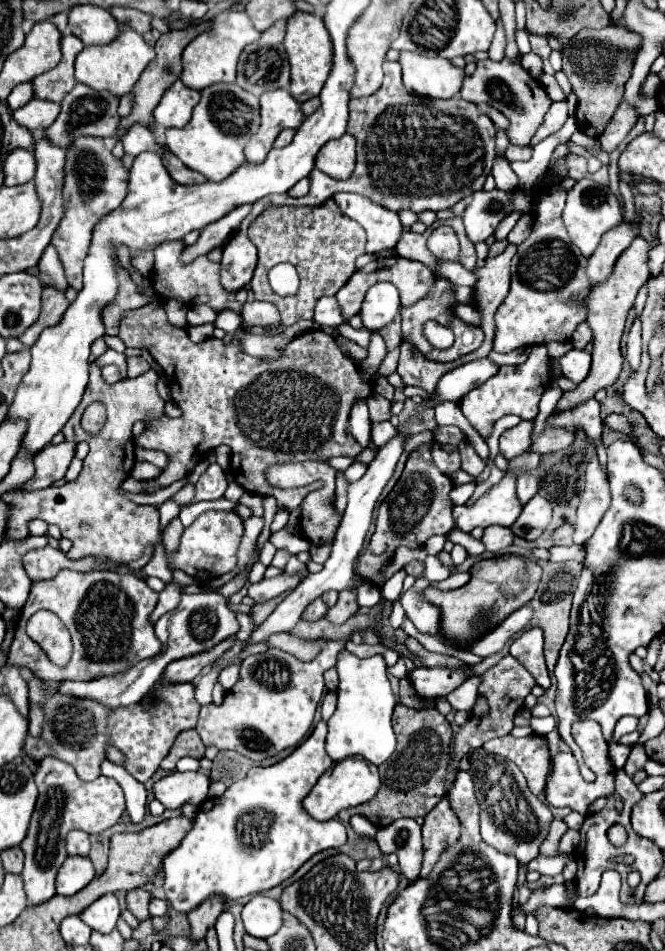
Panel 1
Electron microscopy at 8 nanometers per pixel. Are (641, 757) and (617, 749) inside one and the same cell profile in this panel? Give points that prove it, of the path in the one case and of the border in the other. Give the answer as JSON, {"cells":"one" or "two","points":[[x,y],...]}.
{"cells":"two","points":[[622,769],[625,766],[625,763],[627,762],[627,759],[630,755],[631,747]]}

